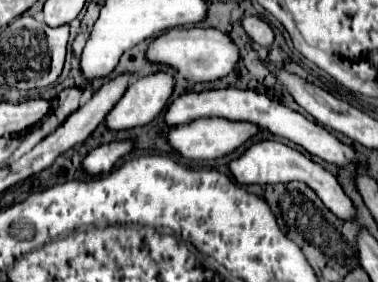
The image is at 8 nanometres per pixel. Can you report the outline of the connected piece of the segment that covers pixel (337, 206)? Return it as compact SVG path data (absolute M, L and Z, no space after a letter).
M262 141L252 145L250 149L244 151L244 157L230 161L230 173L234 175L234 179L240 185L268 185L268 183L286 183L286 181L304 181L308 187L312 187L316 191L316 195L324 201L324 205L338 215L338 219L346 219L352 221L356 219L356 207L350 201L350 197L342 191L342 187L338 185L336 177L330 175L328 171L324 171L318 163L310 161L308 157L304 157L302 153L298 153L296 149L278 143L278 141Z

